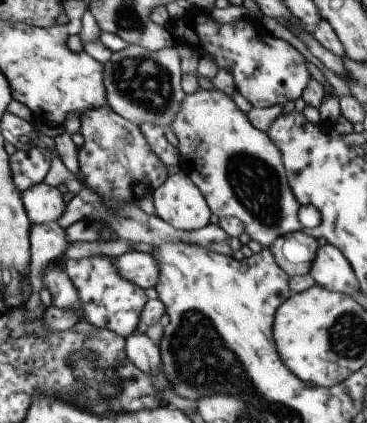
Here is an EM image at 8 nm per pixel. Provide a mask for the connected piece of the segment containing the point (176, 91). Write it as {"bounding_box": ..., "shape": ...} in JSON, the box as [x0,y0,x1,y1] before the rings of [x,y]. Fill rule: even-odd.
{"bounding_box":[105,44,189,133],"shape":[[[130,44],[123,51],[113,53],[105,67],[105,83],[109,103],[119,115],[137,125],[151,123],[163,127],[166,133],[173,130],[173,123],[189,94],[183,89],[181,51],[175,48],[150,50],[142,45]]]}

